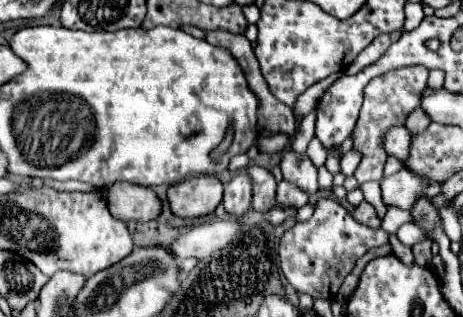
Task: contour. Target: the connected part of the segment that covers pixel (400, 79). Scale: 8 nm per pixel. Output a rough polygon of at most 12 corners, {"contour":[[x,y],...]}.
{"contour":[[428,69],[366,85],[352,131],[358,183],[382,179],[384,135],[420,105]]}

